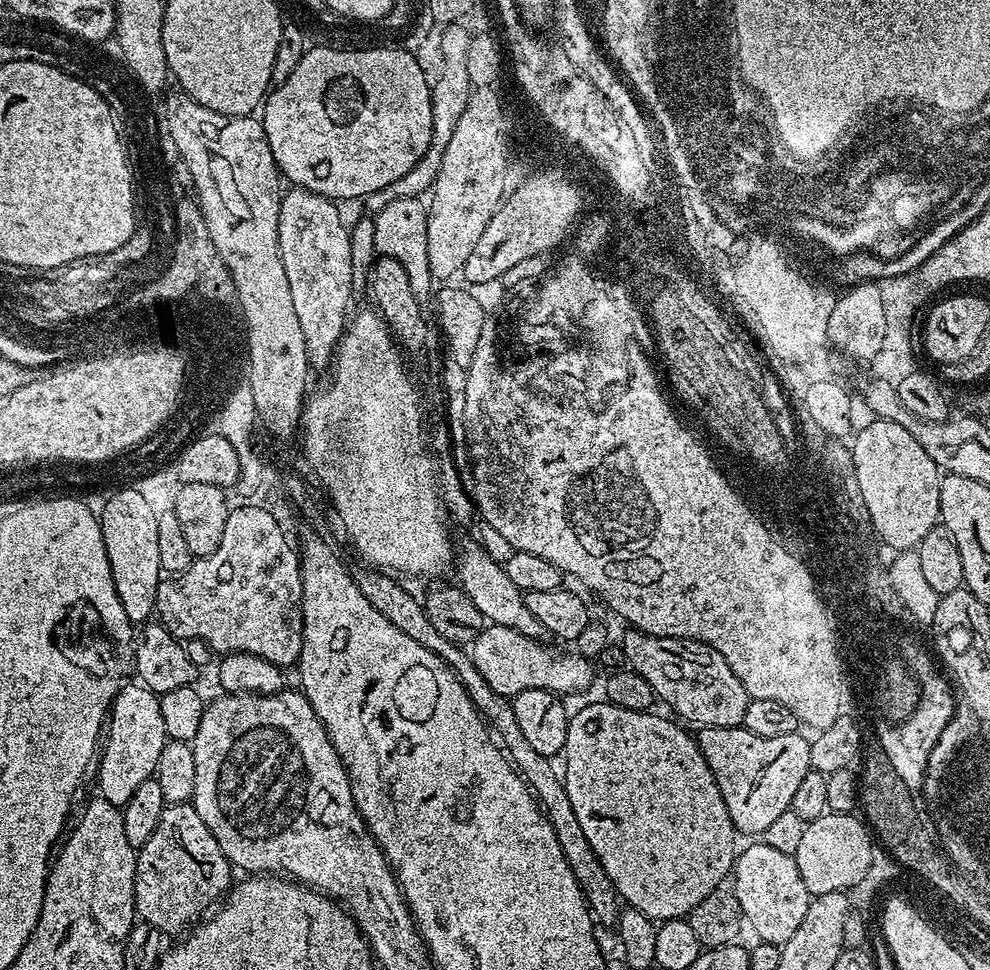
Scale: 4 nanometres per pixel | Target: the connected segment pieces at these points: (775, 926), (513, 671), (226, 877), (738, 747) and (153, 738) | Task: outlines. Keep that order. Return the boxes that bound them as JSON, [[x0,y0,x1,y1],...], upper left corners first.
[[734,842,809,946],[470,624,593,698],[136,803,232,937],[700,728,812,834],[98,683,166,806]]

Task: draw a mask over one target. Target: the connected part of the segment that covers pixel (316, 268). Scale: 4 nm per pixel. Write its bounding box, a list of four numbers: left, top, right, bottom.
[278,187,354,369]

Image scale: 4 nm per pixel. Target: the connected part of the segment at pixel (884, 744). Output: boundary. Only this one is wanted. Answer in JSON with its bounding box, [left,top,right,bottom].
[878,660,956,809]

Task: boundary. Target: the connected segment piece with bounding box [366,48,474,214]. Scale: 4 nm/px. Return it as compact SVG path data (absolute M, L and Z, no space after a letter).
M448 48L448 52L442 56L444 69L441 70L440 77L432 84L432 144L426 150L423 158L416 163L414 170L410 170L410 174L398 178L398 182L367 196L366 204L368 204L369 213L375 214L382 211L386 206L390 206L390 202L394 202L398 198L423 197L436 183L436 175L440 169L446 144L450 142L450 136L454 134L454 126L458 126L458 118L462 118L462 110L466 106L468 97L474 91L473 84L467 76L465 55L466 50L463 48Z

